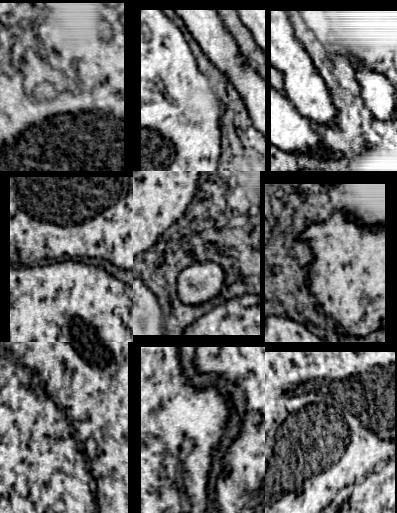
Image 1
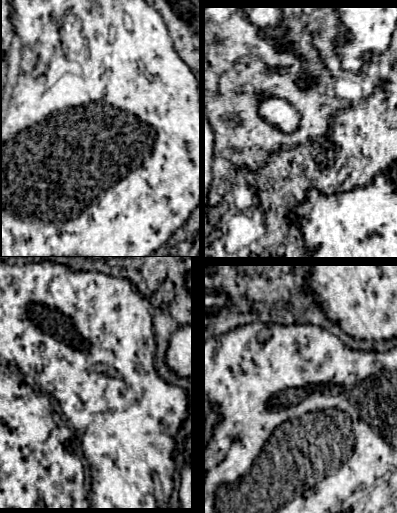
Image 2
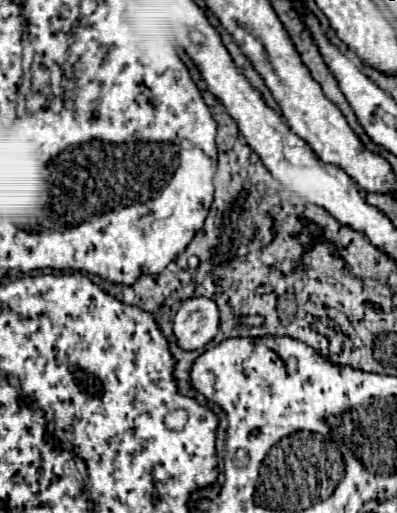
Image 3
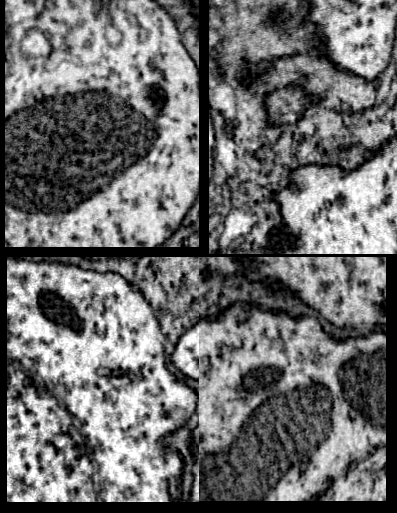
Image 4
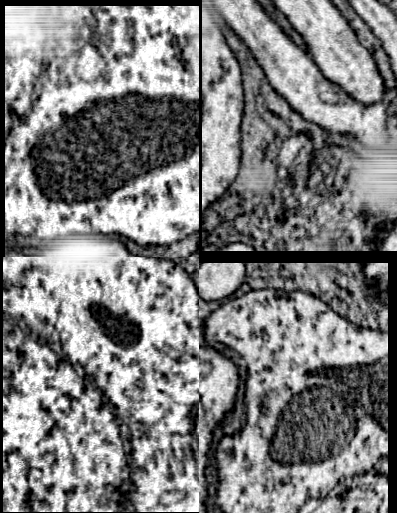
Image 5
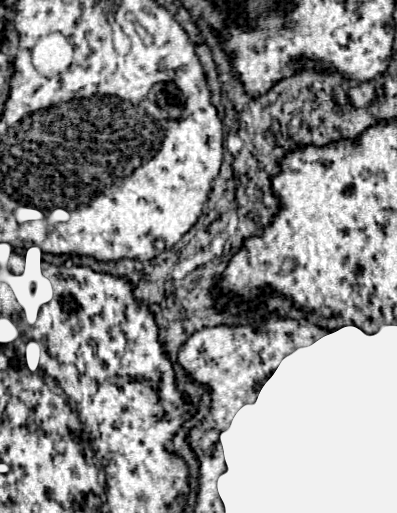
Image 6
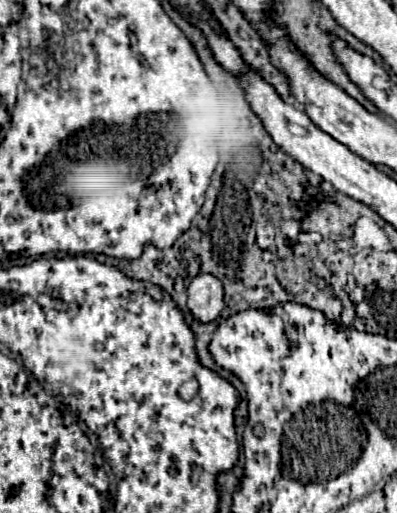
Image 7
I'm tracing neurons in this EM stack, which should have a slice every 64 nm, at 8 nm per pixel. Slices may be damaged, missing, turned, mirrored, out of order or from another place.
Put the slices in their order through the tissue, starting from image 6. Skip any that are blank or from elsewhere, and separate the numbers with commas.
6, 4, 2, 1, 5, 3, 7

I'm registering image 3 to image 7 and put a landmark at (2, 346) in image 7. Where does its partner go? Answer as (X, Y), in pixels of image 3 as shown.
(0, 363)

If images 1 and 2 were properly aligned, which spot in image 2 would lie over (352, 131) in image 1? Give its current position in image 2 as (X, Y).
(352, 123)

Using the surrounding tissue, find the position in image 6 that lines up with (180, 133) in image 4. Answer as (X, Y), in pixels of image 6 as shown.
(195, 130)

